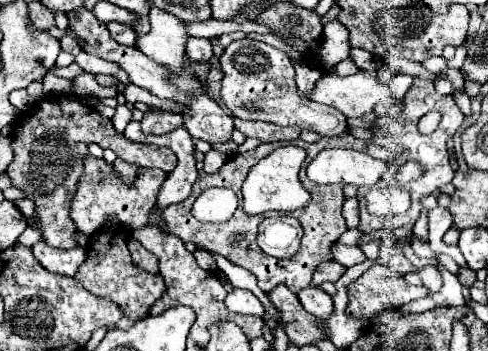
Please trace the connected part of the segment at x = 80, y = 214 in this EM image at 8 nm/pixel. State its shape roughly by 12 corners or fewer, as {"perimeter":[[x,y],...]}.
{"perimeter":[[84,159],[72,221],[84,235],[116,219],[148,225],[168,175],[142,167],[124,185],[112,163]]}

